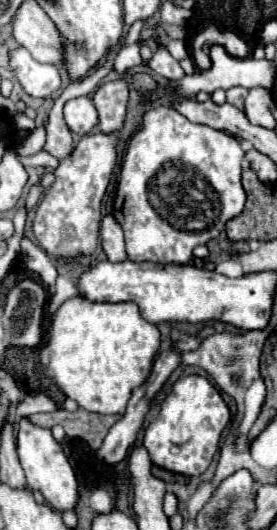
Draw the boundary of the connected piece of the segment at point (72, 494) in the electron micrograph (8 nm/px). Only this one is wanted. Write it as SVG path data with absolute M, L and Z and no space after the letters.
M27 416L19 418L19 434L17 434L17 452L27 476L27 486L33 490L41 490L45 502L55 510L73 510L77 502L77 478L75 472L61 448L61 444L53 438L49 428L41 428L33 424Z

